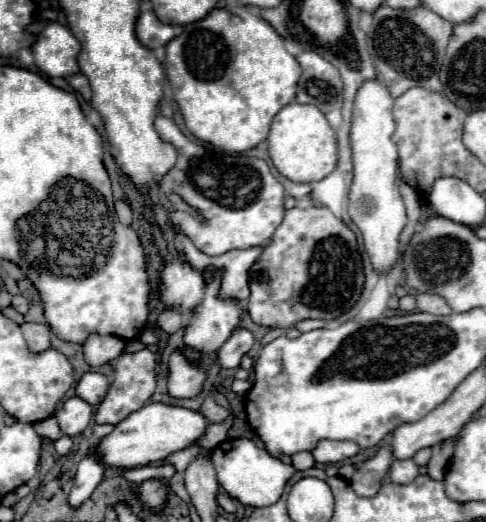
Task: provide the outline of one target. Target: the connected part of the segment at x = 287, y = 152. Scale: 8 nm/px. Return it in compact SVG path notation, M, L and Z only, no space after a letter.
M296 101L276 113L268 135L268 153L282 177L294 183L312 183L338 169L338 133L330 129L326 115L314 105L298 105Z

